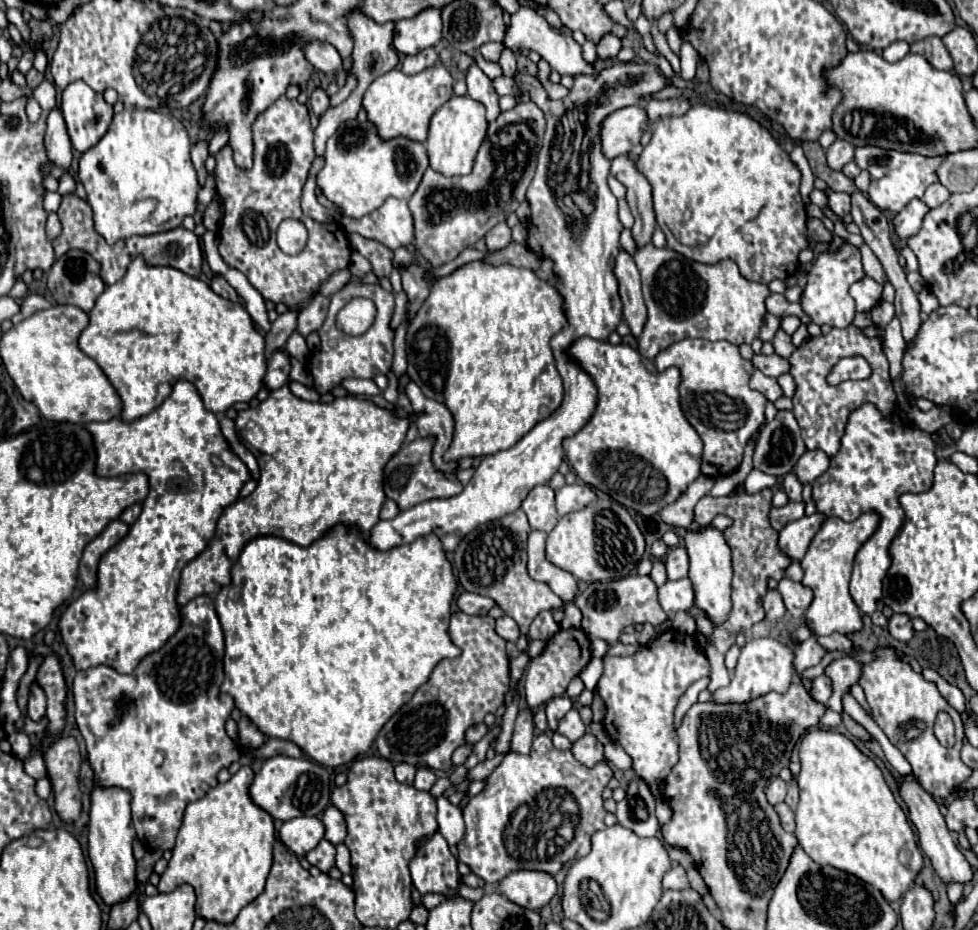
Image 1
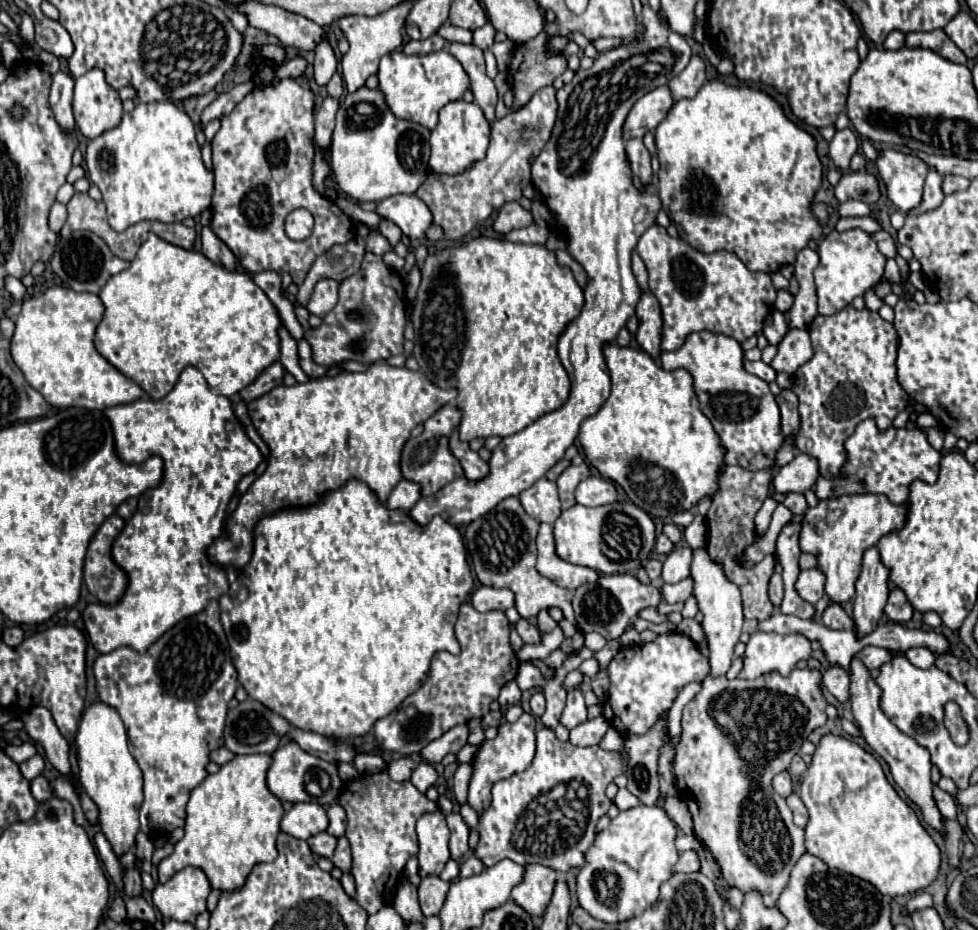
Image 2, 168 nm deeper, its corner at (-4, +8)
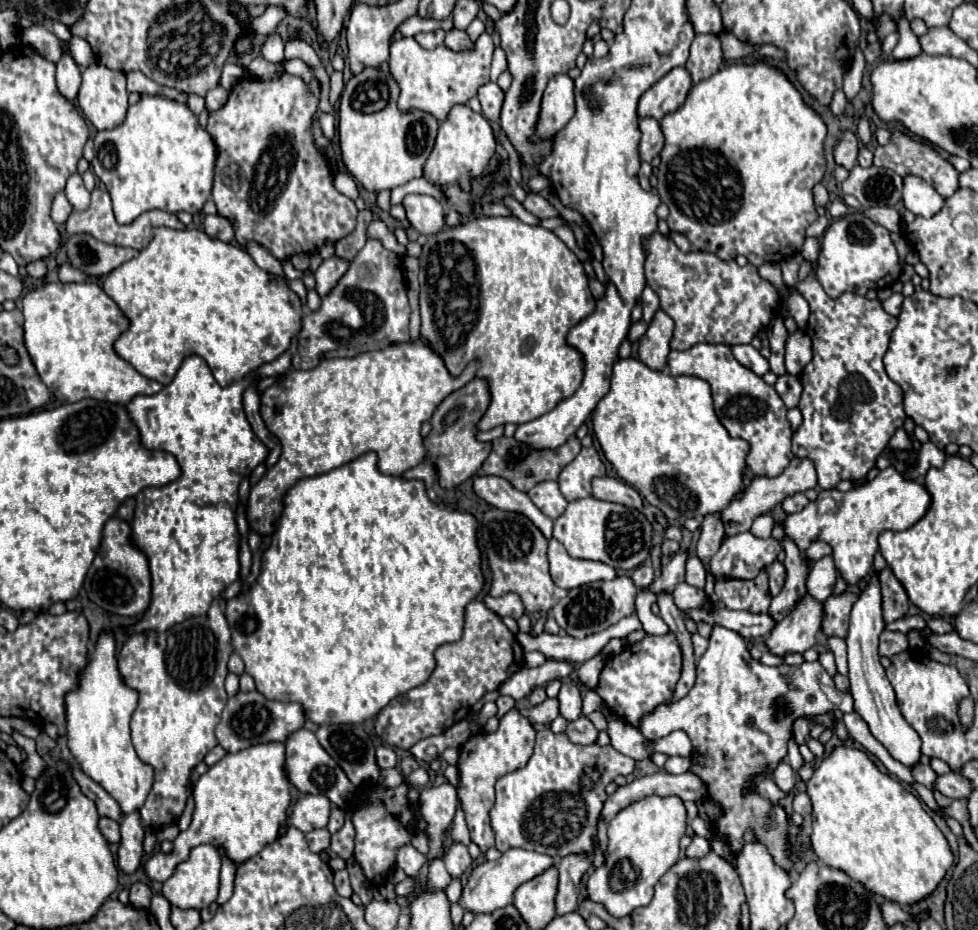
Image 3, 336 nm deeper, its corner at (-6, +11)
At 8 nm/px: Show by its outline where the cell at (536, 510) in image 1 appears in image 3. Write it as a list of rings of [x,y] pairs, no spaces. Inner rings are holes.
[[[540,482],[540,484],[536,484],[528,492],[528,498],[534,502],[534,506],[542,514],[546,514],[552,520],[556,520],[566,510],[566,506],[568,506],[568,502],[562,496],[562,492],[560,492],[556,482]]]

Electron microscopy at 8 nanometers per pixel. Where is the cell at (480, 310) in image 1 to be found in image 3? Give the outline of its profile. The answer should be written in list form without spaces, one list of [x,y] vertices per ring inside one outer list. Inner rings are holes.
[[[492,216],[470,218],[460,226],[454,226],[450,230],[446,226],[438,234],[428,236],[428,242],[422,246],[422,254],[418,260],[420,260],[420,316],[422,316],[420,336],[422,340],[444,360],[444,366],[448,368],[452,376],[460,376],[462,370],[470,362],[478,362],[476,378],[482,378],[488,384],[490,406],[486,414],[482,416],[482,420],[478,422],[476,430],[492,430],[504,424],[530,422],[550,412],[552,408],[556,408],[556,404],[560,404],[560,400],[566,400],[568,396],[576,392],[576,388],[582,382],[582,356],[566,344],[566,334],[574,324],[578,324],[582,318],[586,318],[594,310],[594,296],[588,290],[588,278],[582,268],[582,262],[570,252],[570,248],[554,232],[542,226],[528,226],[520,222],[518,218],[492,218]]]

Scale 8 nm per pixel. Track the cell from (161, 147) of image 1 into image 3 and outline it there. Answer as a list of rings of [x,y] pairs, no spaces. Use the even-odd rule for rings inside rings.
[[[144,94],[138,104],[128,108],[124,124],[114,130],[98,132],[94,136],[94,152],[96,156],[92,160],[92,170],[106,184],[114,204],[114,216],[120,224],[130,224],[134,218],[148,210],[164,210],[172,214],[186,210],[190,214],[196,214],[210,198],[216,146],[210,134],[198,126],[198,120],[190,112],[190,108],[170,98]]]

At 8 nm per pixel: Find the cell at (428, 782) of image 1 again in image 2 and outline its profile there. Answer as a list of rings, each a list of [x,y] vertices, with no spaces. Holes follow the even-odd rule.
[[[422,761],[418,767],[416,767],[416,771],[412,773],[412,777],[410,777],[410,781],[412,781],[412,785],[418,789],[418,791],[426,791],[428,787],[432,787],[434,783],[436,783],[436,779],[438,779],[438,773],[434,771],[434,767],[430,765],[430,763],[426,763],[426,761]]]

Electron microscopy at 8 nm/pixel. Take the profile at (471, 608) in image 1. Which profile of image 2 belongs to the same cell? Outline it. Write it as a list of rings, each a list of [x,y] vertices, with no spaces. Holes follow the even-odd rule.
[[[480,587],[472,593],[472,605],[480,613],[488,611],[506,611],[514,607],[514,593],[510,589],[494,589],[494,587]]]

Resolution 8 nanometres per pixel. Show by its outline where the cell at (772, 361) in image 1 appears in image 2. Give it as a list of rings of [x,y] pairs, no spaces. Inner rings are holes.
[[[790,329],[786,337],[778,345],[778,355],[770,363],[776,371],[794,375],[798,367],[802,367],[806,361],[810,361],[814,355],[808,329]]]

